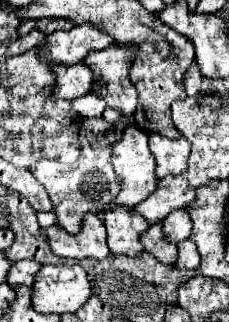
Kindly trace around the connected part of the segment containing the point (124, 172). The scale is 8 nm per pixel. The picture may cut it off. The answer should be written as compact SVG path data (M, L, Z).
M131 124L131 126L123 132L121 140L117 140L117 144L113 144L111 164L113 164L113 168L115 168L115 174L119 176L121 190L119 190L117 198L103 208L103 212L113 210L113 208L117 208L117 206L133 208L135 204L139 204L141 200L145 200L145 198L149 196L149 192L153 192L153 188L157 186L157 178L153 176L155 160L153 160L153 154L149 152L149 138L147 138L147 134L145 134L141 128L137 128L135 124Z

